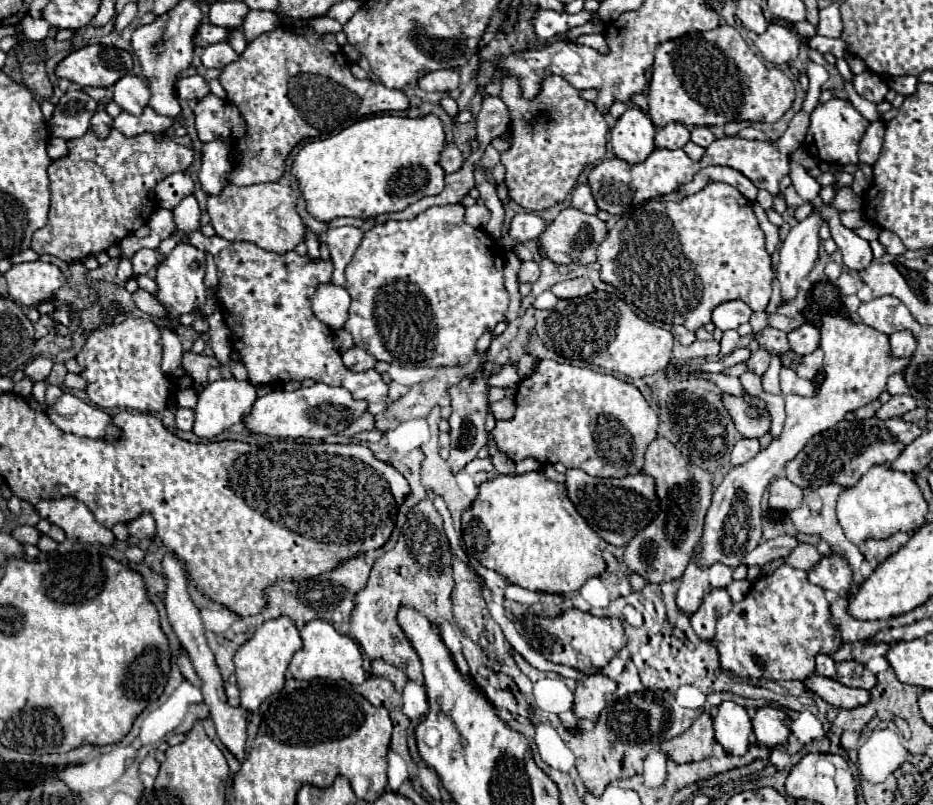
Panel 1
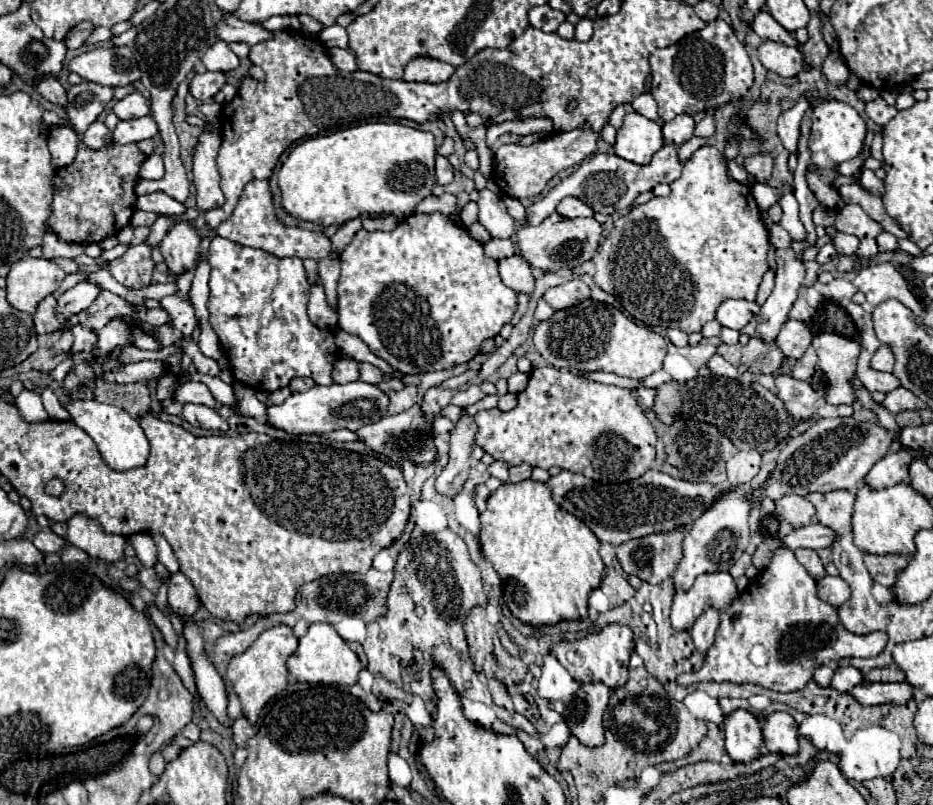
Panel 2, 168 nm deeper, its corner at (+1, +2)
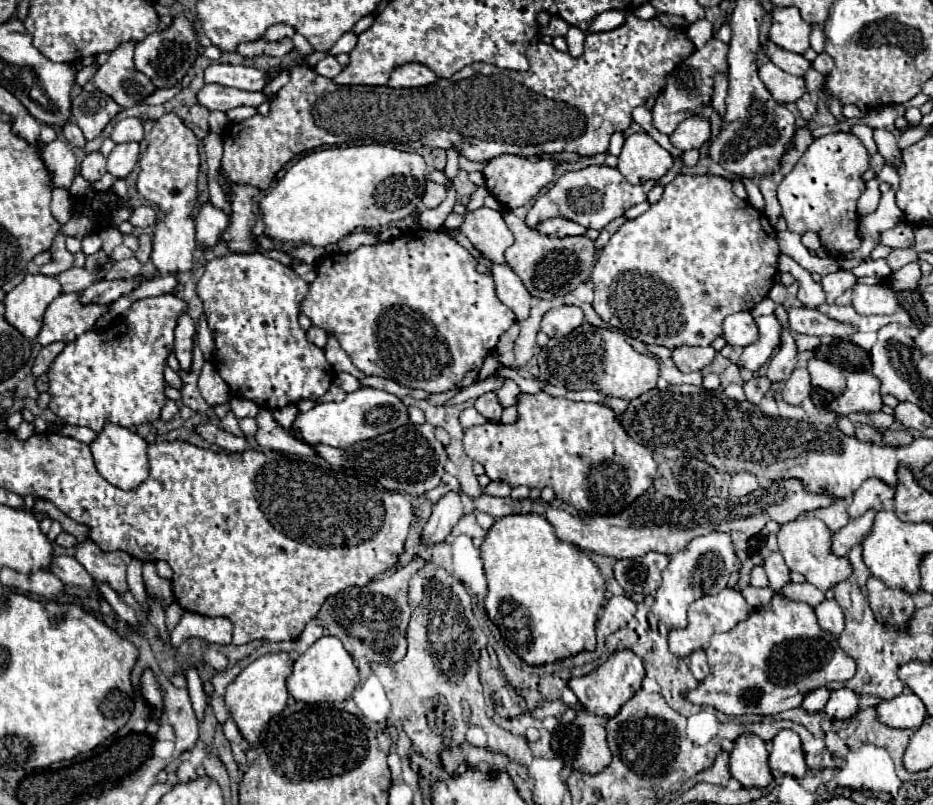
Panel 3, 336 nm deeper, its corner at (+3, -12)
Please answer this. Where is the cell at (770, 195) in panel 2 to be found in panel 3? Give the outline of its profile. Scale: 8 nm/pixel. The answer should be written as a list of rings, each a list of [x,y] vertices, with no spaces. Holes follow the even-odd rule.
[[[838,132],[816,138],[778,186],[778,200],[788,230],[800,236],[804,232],[816,232],[832,258],[856,252],[862,242],[858,236],[856,202],[864,190],[862,174],[868,168],[870,156],[854,134]]]

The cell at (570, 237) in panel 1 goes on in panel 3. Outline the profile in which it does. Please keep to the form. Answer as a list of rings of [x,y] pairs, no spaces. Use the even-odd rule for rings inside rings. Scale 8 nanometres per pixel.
[[[504,212],[504,220],[514,234],[514,244],[504,252],[506,266],[510,266],[520,276],[520,280],[524,282],[526,290],[532,296],[552,300],[554,296],[564,296],[572,292],[578,284],[590,278],[596,258],[596,248],[592,240],[588,240],[586,236],[568,236],[568,238],[542,236],[532,228],[528,228],[526,222],[514,216],[512,212]]]

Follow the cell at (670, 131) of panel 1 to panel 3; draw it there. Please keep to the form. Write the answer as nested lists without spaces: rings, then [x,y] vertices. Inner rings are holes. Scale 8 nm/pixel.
[[[690,116],[682,120],[674,134],[670,136],[670,142],[680,150],[700,150],[710,140],[710,120],[702,116]]]

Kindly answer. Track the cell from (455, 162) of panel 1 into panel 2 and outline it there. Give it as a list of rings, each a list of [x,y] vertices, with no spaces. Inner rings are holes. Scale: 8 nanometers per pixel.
[[[436,156],[436,182],[448,184],[454,178],[454,168],[446,156]]]

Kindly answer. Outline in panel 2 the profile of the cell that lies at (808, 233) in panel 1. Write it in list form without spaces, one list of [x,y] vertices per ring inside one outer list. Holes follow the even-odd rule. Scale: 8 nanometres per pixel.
[[[792,240],[792,244],[788,248],[778,248],[776,250],[776,286],[770,294],[770,298],[766,300],[766,304],[760,308],[760,314],[758,314],[758,326],[756,326],[756,334],[764,340],[764,342],[772,342],[782,324],[788,320],[788,312],[792,308],[792,304],[796,302],[798,298],[798,290],[802,286],[802,280],[806,276],[806,268],[804,268],[804,262],[802,262],[802,252],[808,250],[810,244],[808,240]]]

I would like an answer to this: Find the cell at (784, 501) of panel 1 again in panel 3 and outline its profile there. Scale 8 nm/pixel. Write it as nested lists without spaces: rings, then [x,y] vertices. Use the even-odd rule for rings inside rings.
[[[804,518],[804,520],[794,520],[784,524],[782,530],[778,532],[778,546],[788,568],[804,574],[806,582],[814,584],[822,592],[834,588],[838,582],[844,582],[852,574],[852,566],[848,558],[836,556],[832,552],[832,532],[818,518]]]

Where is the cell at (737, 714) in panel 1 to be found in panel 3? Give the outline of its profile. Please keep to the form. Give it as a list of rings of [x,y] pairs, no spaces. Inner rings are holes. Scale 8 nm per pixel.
[[[744,734],[734,742],[734,750],[730,752],[730,774],[744,788],[770,786],[772,772],[768,766],[768,750],[758,736]]]

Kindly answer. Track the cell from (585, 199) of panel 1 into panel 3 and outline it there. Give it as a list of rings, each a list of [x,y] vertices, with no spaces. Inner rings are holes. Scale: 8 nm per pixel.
[[[550,218],[546,222],[540,222],[538,226],[534,226],[536,232],[550,236],[550,238],[564,238],[564,236],[582,236],[586,232],[584,226],[570,222],[566,218]]]

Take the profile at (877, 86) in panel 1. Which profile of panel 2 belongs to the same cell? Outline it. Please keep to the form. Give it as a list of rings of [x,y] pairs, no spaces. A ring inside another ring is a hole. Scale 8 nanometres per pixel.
[[[876,98],[874,102],[864,102],[864,106],[866,106],[866,114],[868,114],[868,118],[874,120],[878,126],[886,126],[888,120],[894,118],[896,112],[898,112],[896,108],[888,106],[882,98]]]

